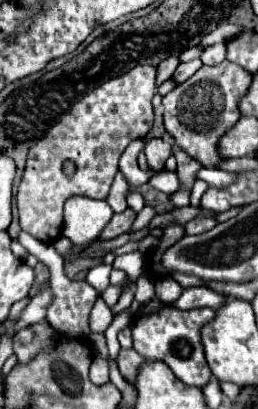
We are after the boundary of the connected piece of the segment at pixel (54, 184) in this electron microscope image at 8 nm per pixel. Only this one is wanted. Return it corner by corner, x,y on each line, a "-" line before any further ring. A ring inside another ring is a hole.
135,66
127,74
121,74
117,78
111,78
97,86
93,92
85,94
49,132
43,136
27,156
27,164
23,170
21,184
17,188
17,208
19,208
19,224
25,232
35,236
41,242
53,242
61,236
63,226
63,204
71,196
89,196
97,200
105,200
113,182
113,176
117,172
119,158
129,142
137,138
145,138
147,132
153,126
153,106
151,98
157,92
155,90
155,74
157,70
153,66
-
71,160
75,164
73,174
63,172
63,164

